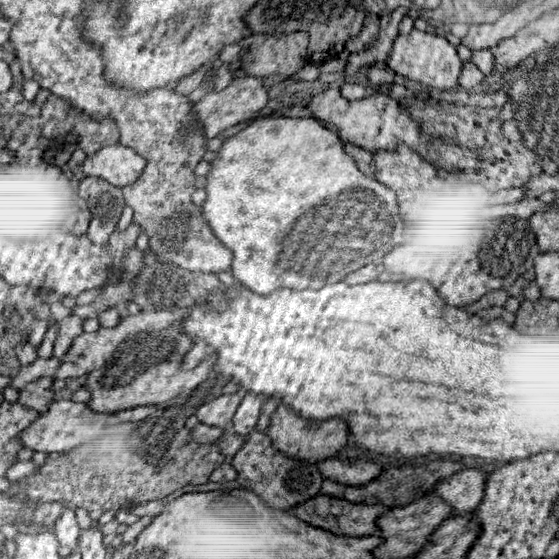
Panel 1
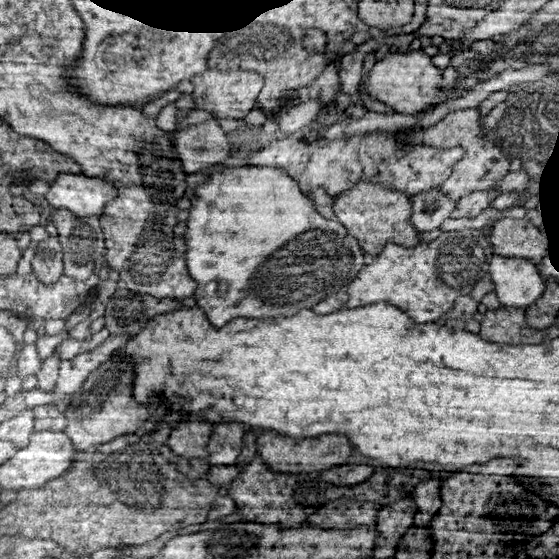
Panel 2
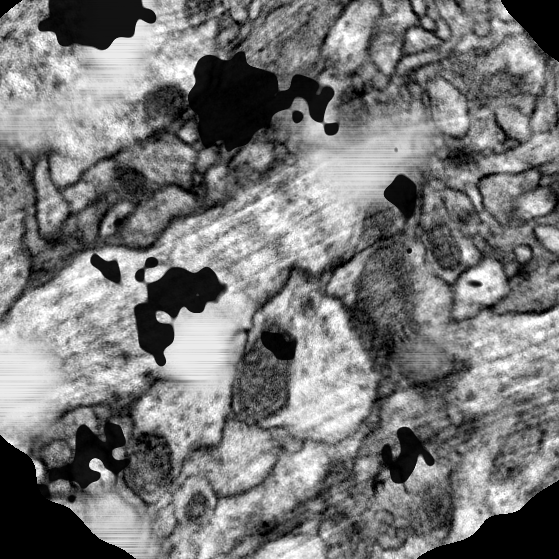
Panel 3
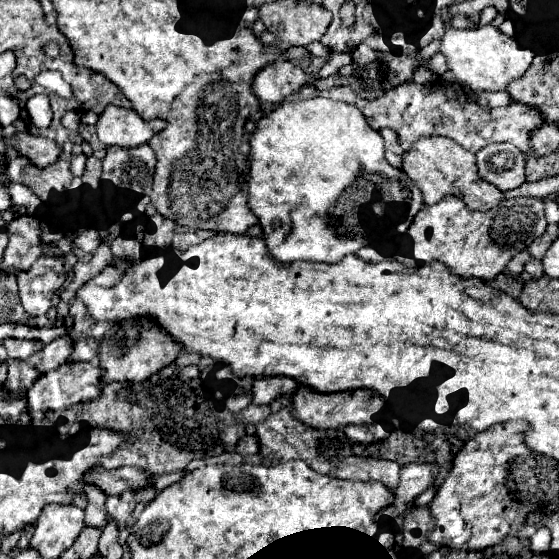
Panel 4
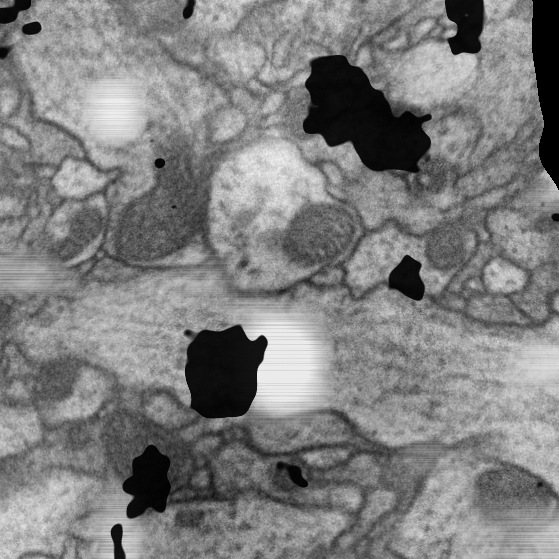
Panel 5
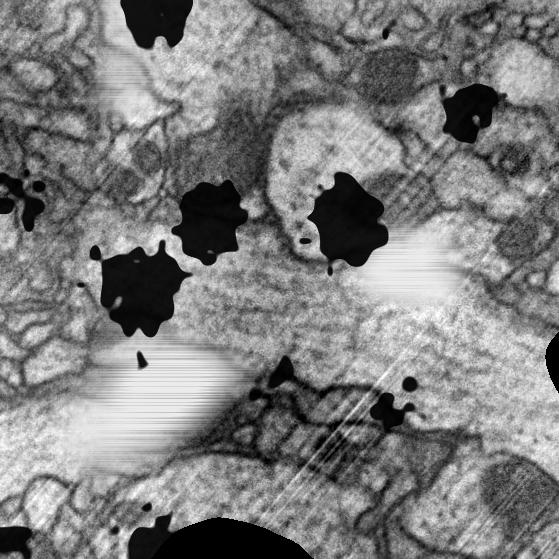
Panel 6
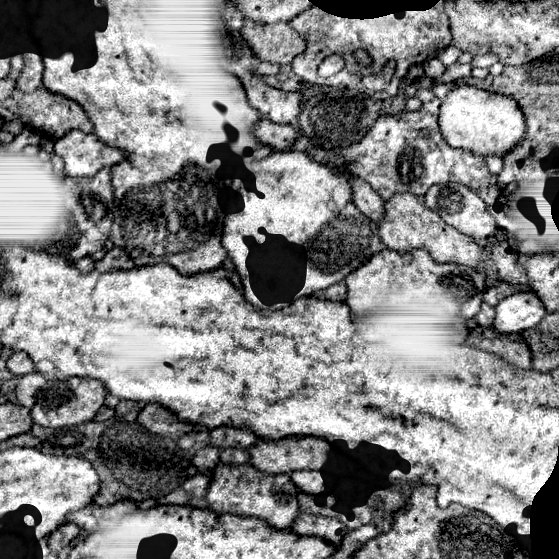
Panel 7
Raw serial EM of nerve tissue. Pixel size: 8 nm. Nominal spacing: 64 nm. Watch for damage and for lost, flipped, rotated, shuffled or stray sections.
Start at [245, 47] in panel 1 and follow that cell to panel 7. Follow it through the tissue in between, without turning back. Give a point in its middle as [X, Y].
[277, 43]

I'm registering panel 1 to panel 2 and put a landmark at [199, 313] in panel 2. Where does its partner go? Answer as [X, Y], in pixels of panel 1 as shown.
[242, 285]

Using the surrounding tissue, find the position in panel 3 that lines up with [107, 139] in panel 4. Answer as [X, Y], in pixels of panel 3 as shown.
[486, 262]

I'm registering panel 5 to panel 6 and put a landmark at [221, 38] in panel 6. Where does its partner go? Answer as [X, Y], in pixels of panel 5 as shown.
[150, 98]

